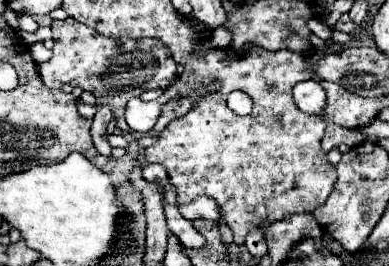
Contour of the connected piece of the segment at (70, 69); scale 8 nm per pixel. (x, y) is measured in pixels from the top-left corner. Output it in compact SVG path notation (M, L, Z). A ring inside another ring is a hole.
M68 17L64 21L52 21L54 49L52 59L38 63L38 75L48 89L60 89L64 83L80 85L84 91L94 93L98 103L112 105L118 127L128 131L124 121L124 107L132 97L150 89L162 89L176 83L176 61L168 47L156 39L110 39L96 29Z

